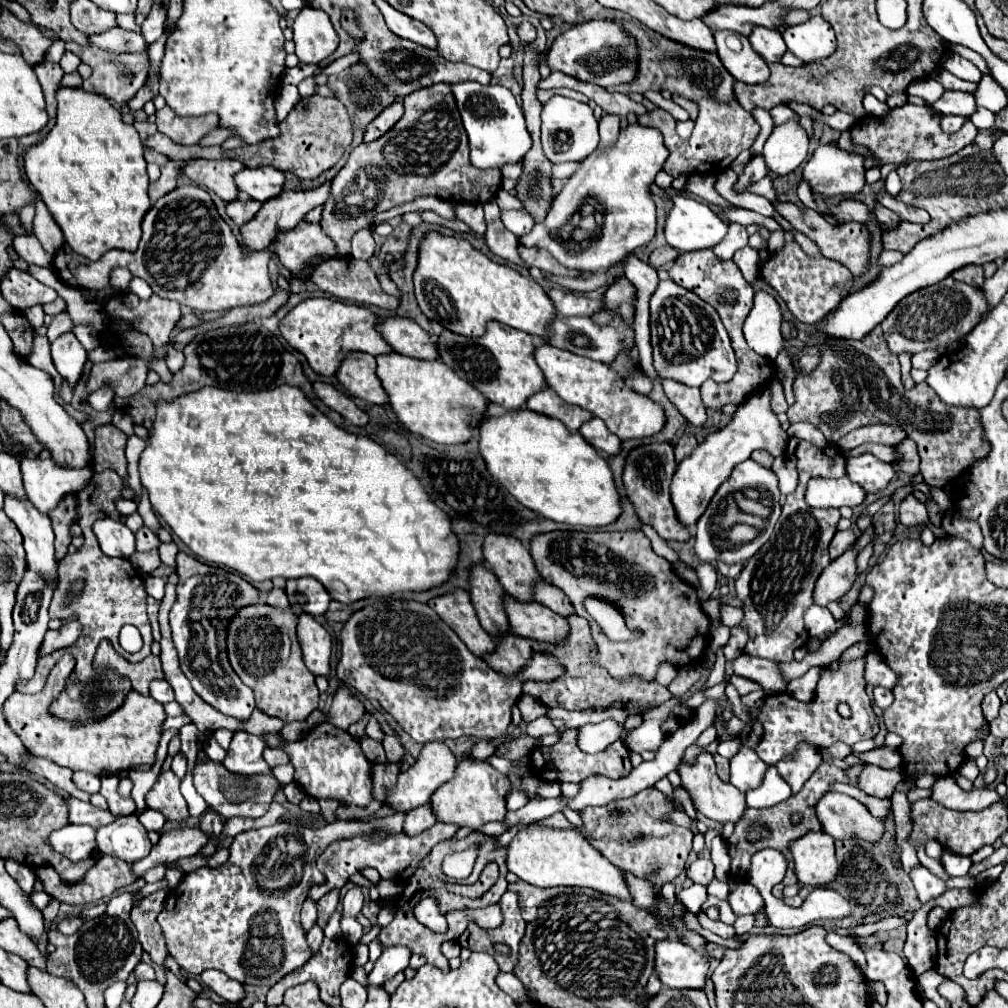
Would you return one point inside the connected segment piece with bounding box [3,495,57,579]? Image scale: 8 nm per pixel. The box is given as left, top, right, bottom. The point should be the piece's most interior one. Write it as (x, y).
(35, 527)

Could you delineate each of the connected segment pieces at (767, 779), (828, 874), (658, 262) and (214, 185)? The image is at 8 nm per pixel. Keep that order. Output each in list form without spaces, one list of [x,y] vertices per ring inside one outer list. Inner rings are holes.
[[[771,765],[771,767],[767,767],[767,771],[763,775],[761,785],[747,793],[747,805],[757,807],[757,809],[771,807],[771,805],[777,805],[779,801],[785,801],[787,797],[791,797],[791,787]]]
[[[807,833],[791,843],[795,871],[799,883],[809,887],[825,887],[835,881],[839,863],[835,859],[833,837],[827,833]]]
[[[665,245],[665,247],[655,249],[655,251],[651,253],[649,261],[651,261],[651,265],[653,265],[653,267],[663,267],[663,265],[667,265],[667,263],[675,261],[677,257],[679,257],[679,251],[677,251],[677,249],[671,249],[669,245]]]
[[[191,159],[183,173],[195,181],[199,187],[207,187],[209,191],[217,193],[223,201],[231,203],[237,199],[239,189],[233,181],[235,173],[243,171],[245,165],[239,161],[209,161],[209,159]]]

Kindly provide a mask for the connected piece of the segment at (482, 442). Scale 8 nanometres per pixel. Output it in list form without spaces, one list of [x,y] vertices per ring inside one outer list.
[[[519,409],[517,413],[505,413],[501,417],[485,417],[479,425],[479,451],[487,461],[493,477],[507,487],[507,491],[527,509],[559,523],[579,525],[579,527],[605,527],[619,519],[621,515],[621,497],[617,493],[613,471],[605,457],[599,455],[579,433],[571,433],[561,421],[551,417],[535,415],[529,409]]]

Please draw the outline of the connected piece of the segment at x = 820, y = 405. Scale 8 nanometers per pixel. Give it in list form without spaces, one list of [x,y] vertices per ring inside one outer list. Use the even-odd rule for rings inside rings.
[[[875,327],[863,341],[827,341],[819,369],[811,377],[797,377],[793,391],[797,403],[787,411],[789,423],[809,421],[831,443],[863,425],[903,425],[919,447],[921,475],[931,487],[955,481],[975,459],[987,457],[991,449],[983,437],[979,409],[945,405],[927,383],[919,383],[911,391],[903,387],[899,359],[889,351],[881,327]]]

